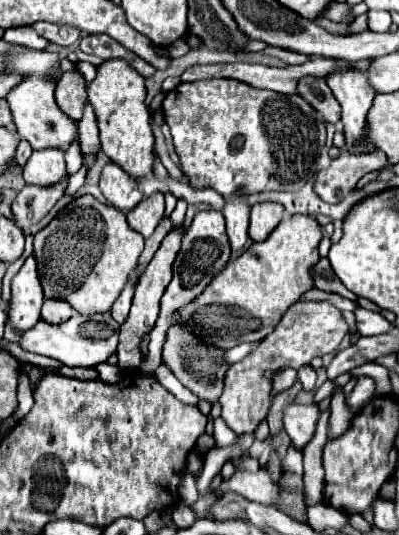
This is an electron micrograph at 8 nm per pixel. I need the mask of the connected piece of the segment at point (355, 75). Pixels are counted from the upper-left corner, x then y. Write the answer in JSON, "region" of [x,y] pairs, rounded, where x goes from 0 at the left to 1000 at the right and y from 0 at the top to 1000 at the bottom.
{"region":[[[855,131],[855,138],[825,138],[820,161],[855,194],[855,228],[875,284],[925,284],[940,273],[905,273],[900,258],[915,247],[920,206],[935,194],[940,168],[920,153],[920,138],[905,131]]]}

